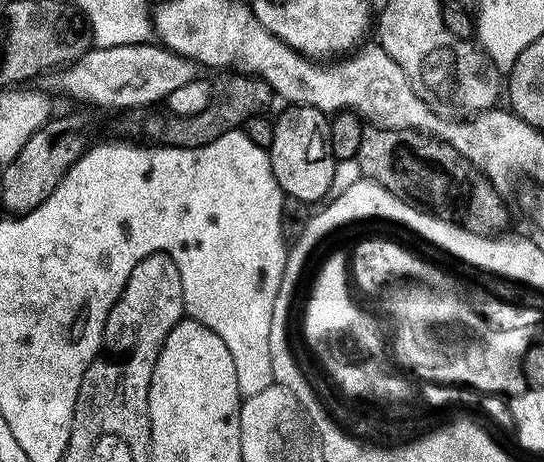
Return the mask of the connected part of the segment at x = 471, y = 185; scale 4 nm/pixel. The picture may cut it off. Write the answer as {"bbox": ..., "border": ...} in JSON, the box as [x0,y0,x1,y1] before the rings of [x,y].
{"bbox":[357,125,506,236],"border":[[[366,125],[362,128],[357,159],[362,178],[380,184],[405,203],[433,213],[439,219],[449,219],[476,235],[497,236],[506,223],[506,207],[498,188],[437,135]]]}

